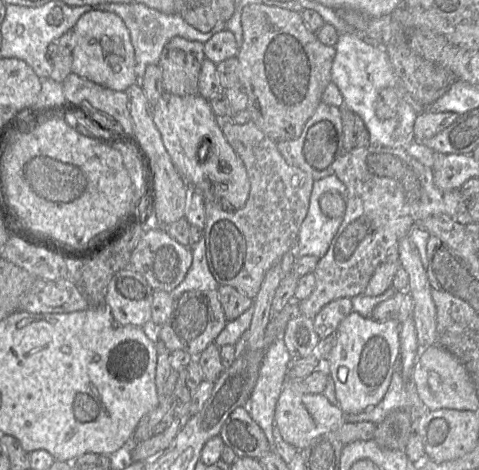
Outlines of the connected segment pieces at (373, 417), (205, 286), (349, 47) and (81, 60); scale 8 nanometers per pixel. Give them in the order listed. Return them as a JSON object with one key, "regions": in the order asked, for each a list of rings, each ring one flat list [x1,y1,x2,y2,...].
{"regions":[[[400,354,395,362,389,388,381,402,357,414,344,414,344,422,370,421,377,425,391,412,398,409,410,411,414,418,420,417,429,411,420,399,415,383,406,384,403,380]],[[203,235,196,244,191,245,192,264,182,282,170,293,173,300,178,300,180,295,189,290,217,290,220,286,215,280,206,261,205,236]],[[341,34,335,46,336,54,331,69,331,81,340,90,344,107,353,111,363,120,369,132,369,146,395,147,394,131,398,125,397,116,381,120,375,112,375,101,384,88,395,88,397,76,385,51,385,47,366,39,361,34]],[[91,10,84,13,73,27,73,73,115,91,126,91,138,82,135,74,135,54,130,33,124,21,112,12]]]}

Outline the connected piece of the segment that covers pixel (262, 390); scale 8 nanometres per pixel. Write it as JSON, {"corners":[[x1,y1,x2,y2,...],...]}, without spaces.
{"corners":[[276,339,266,350,258,379,247,402,248,412,264,432,271,452,276,452,272,431,275,408,287,380,290,359,284,340]]}

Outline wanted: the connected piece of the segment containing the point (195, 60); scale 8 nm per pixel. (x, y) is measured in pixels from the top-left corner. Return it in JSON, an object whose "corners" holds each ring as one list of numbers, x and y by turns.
{"corners":[[178,36,169,40,158,63,163,73,164,90,178,96,198,94,205,58,203,43]]}

